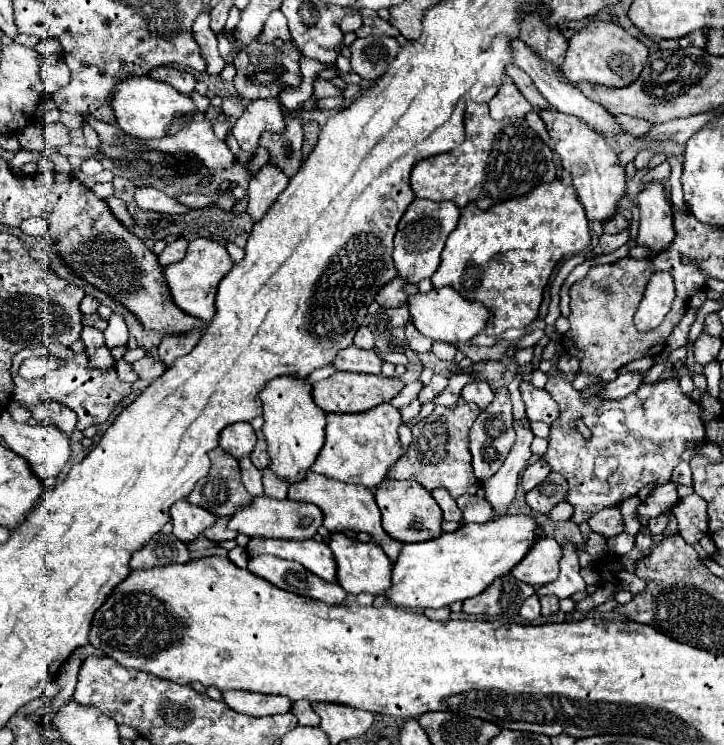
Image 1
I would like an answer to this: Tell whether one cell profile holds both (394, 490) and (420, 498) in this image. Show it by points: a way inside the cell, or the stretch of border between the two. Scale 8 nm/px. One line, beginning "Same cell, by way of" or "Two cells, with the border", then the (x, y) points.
Same cell, by way of (398, 494)

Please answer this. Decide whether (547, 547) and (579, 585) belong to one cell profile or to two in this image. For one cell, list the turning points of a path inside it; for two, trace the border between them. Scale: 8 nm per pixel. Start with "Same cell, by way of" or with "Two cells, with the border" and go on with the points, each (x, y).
Two cells, with the border (541, 586), (544, 586), (550, 583), (551, 581), (556, 581), (557, 577), (559, 576), (560, 560), (563, 552), (560, 544)

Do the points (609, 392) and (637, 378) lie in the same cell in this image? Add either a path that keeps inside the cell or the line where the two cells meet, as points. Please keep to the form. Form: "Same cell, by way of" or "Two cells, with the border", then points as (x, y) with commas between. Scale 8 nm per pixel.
Same cell, by way of (627, 390)

